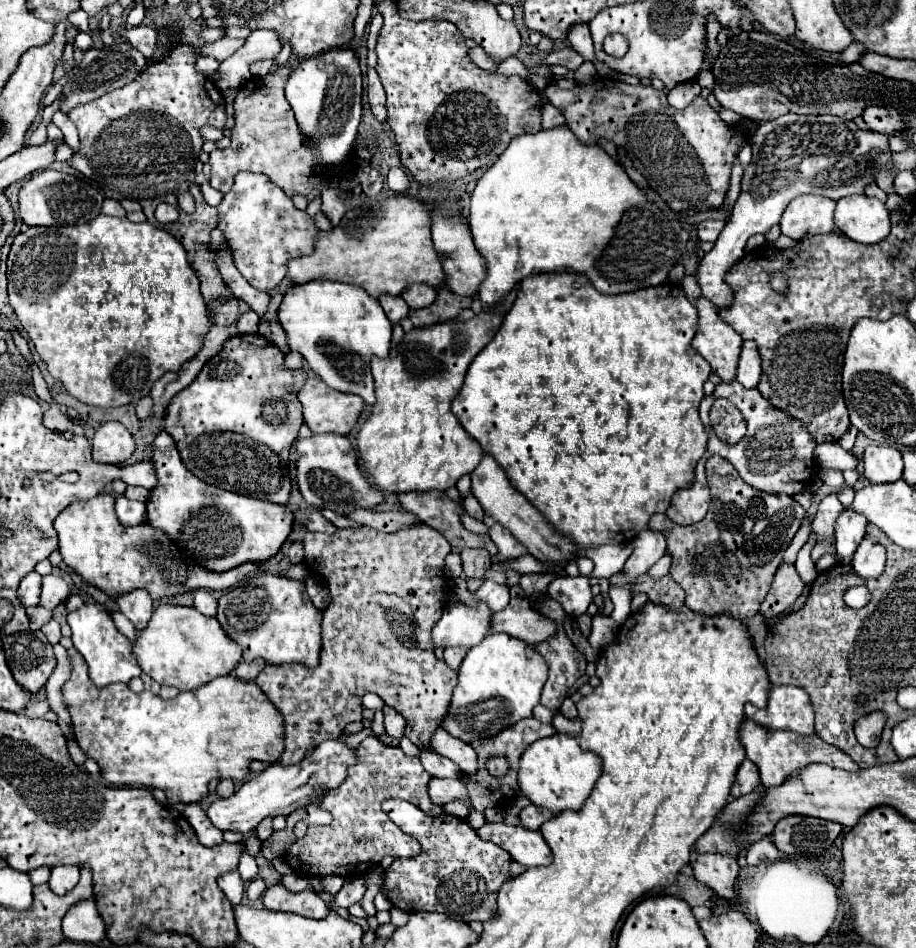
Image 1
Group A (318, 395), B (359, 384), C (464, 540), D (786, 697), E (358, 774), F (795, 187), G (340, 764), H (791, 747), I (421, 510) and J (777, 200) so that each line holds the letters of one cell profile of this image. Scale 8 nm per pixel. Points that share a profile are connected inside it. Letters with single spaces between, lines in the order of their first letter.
A
B
C I
D
E
F J
G
H

